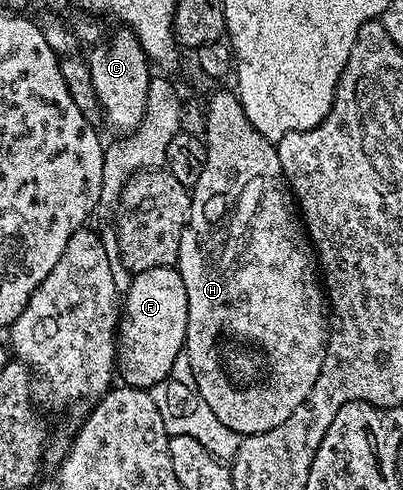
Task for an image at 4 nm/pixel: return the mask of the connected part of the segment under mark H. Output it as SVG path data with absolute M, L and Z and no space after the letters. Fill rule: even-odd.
M222 90L211 96L205 108L204 141L208 160L204 160L204 173L192 188L190 218L182 233L176 263L188 298L184 355L192 364L200 396L204 396L208 408L216 412L221 422L240 436L259 434L284 424L284 420L288 420L288 416L292 416L292 412L308 400L308 392L312 392L316 376L320 376L326 355L328 306L324 301L316 251L288 197L288 183L282 175L277 145L252 128L248 116L244 116L237 93L230 91L229 94ZM220 332L244 341L258 342L273 363L270 379L266 383L246 392L231 389L227 377L219 373L219 361L215 354L218 347L216 338Z

